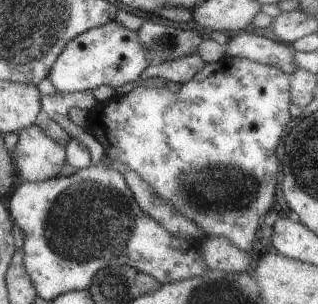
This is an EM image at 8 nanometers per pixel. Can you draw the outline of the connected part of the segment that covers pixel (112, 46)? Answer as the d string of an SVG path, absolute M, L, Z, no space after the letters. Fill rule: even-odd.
M117 21L99 25L71 39L49 71L57 92L73 93L93 91L101 85L114 87L115 90L125 83L137 83L143 71L153 62L145 45L139 42L139 35Z

